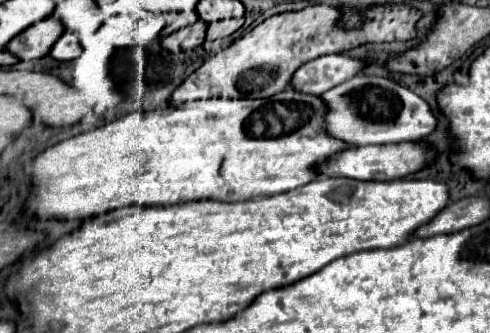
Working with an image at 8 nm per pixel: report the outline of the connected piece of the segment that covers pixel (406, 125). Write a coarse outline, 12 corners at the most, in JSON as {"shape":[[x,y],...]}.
{"shape":[[357,75],[321,95],[349,145],[417,141],[437,129],[425,99]]}

